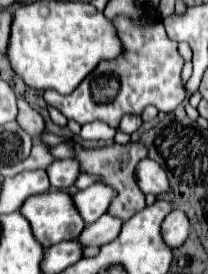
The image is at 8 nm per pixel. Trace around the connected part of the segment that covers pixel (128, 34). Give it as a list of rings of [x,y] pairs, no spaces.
[[[115,16],[111,24],[123,44],[123,52],[113,60],[101,60],[95,70],[87,74],[87,78],[67,96],[55,90],[45,90],[45,102],[79,124],[103,120],[111,128],[119,126],[123,114],[141,114],[149,104],[157,106],[161,112],[175,110],[187,96],[181,80],[185,60],[177,52],[177,42],[167,36],[163,22],[157,20],[151,24],[143,18],[135,24],[127,16]]]

